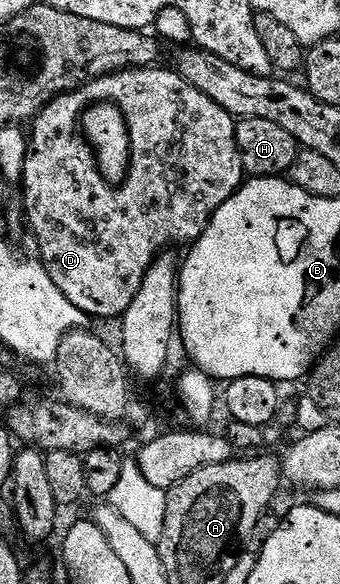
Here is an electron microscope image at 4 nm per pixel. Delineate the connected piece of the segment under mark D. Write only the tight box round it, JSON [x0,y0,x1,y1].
[22,66,246,320]

